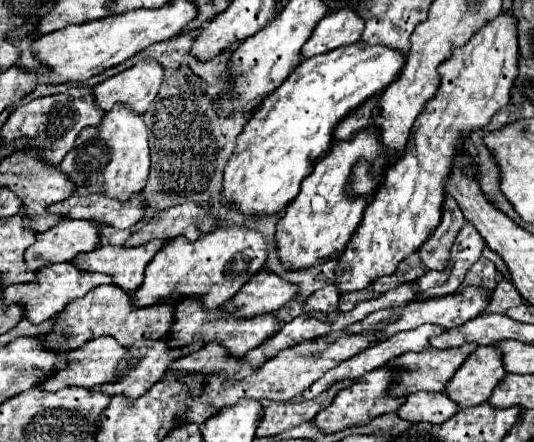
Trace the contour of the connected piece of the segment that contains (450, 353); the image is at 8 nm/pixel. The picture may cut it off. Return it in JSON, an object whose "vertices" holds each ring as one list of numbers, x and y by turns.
{"vertices":[[464,343,460,347,444,349,444,351,438,351,438,349,430,347,430,351,400,355,398,359,388,363,388,367,396,369,396,375,394,375,394,381,392,381,392,387,390,387,392,395,394,397,408,397,408,395,412,395,416,391,444,391,446,383,452,379,452,375,458,371,458,367,464,363,464,359,476,347,478,347,476,343]]}

